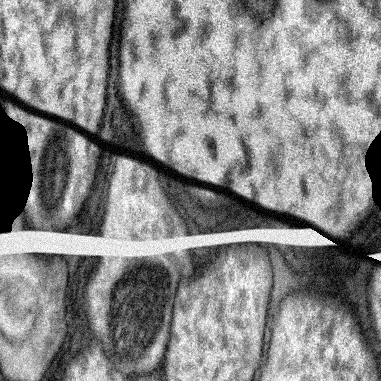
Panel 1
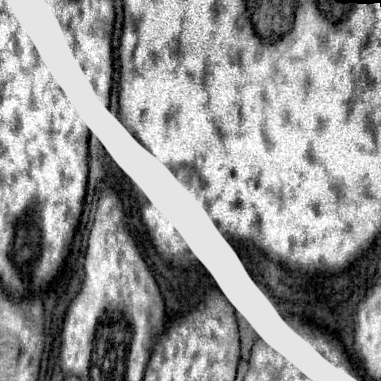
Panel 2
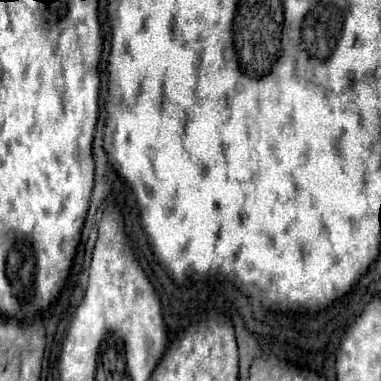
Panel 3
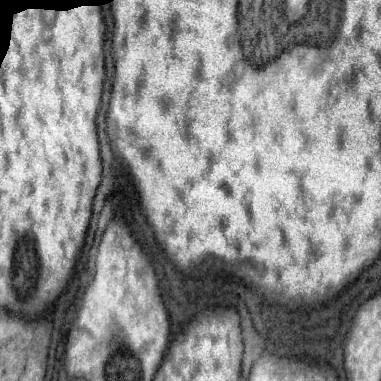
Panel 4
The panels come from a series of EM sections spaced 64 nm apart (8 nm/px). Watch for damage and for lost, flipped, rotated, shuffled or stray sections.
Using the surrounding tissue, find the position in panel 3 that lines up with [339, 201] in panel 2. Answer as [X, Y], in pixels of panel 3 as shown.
[323, 229]

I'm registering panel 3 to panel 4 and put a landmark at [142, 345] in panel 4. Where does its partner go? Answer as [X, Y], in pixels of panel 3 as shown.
[135, 361]

